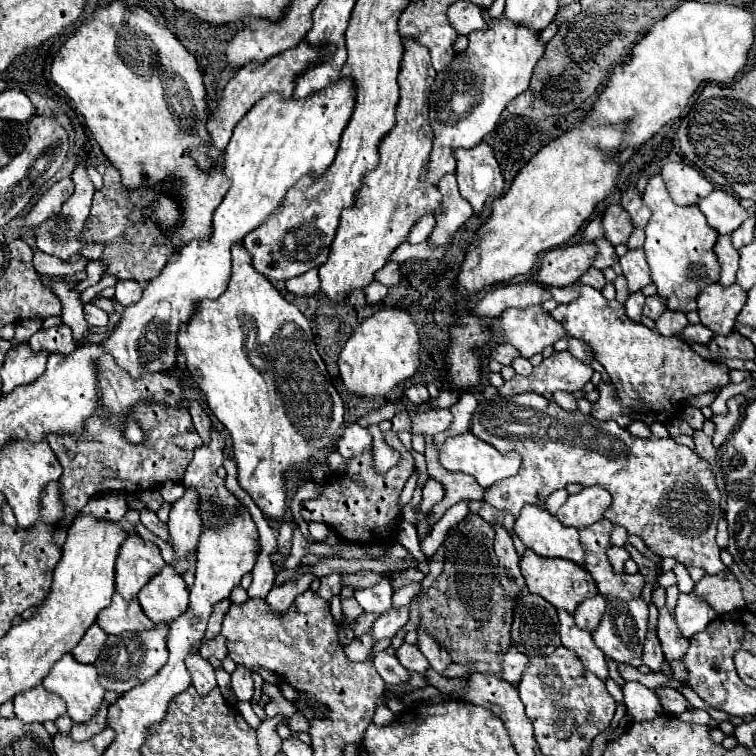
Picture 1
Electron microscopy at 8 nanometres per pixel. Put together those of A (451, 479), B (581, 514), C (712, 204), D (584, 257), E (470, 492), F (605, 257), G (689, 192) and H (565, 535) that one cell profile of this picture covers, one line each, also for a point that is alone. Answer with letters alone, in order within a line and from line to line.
A E
B
C
D
F
G
H

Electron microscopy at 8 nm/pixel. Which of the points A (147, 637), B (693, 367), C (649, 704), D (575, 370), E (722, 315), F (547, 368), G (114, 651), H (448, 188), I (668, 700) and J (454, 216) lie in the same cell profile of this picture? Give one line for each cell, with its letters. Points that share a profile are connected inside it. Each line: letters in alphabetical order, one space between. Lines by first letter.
A G
B
C
D F
E
H J
I

